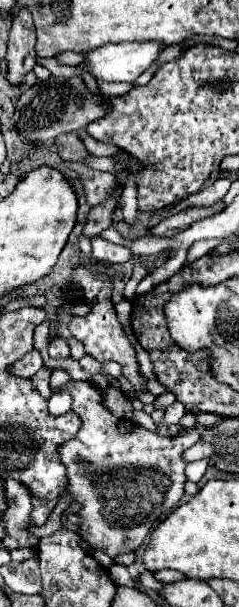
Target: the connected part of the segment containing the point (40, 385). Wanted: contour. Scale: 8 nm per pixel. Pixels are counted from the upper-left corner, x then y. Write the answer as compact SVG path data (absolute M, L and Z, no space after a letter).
M43 366L43 368L31 378L33 386L37 388L37 392L41 392L41 396L45 396L45 400L49 400L51 394L53 394L51 388L49 388L49 378L51 378L51 372L49 372L47 366Z

